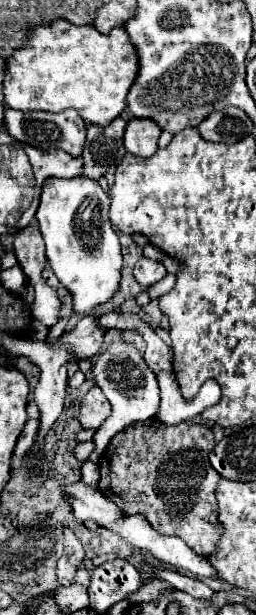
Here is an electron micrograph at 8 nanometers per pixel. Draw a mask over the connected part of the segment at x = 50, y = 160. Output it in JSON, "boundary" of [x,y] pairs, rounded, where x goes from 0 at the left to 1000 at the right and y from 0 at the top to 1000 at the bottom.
{"boundary":[[[105,237],[98,241],[113,263],[129,270],[129,283],[137,283],[137,325],[121,332],[121,338],[98,345],[98,364],[129,354],[137,341],[145,341],[145,328],[152,328],[152,312],[160,302],[176,296],[176,289],[191,286],[238,286],[238,289],[285,289],[285,286],[316,286],[324,280],[324,257],[301,254],[270,254],[246,244],[207,244],[207,250],[152,250],[152,244]]]}

